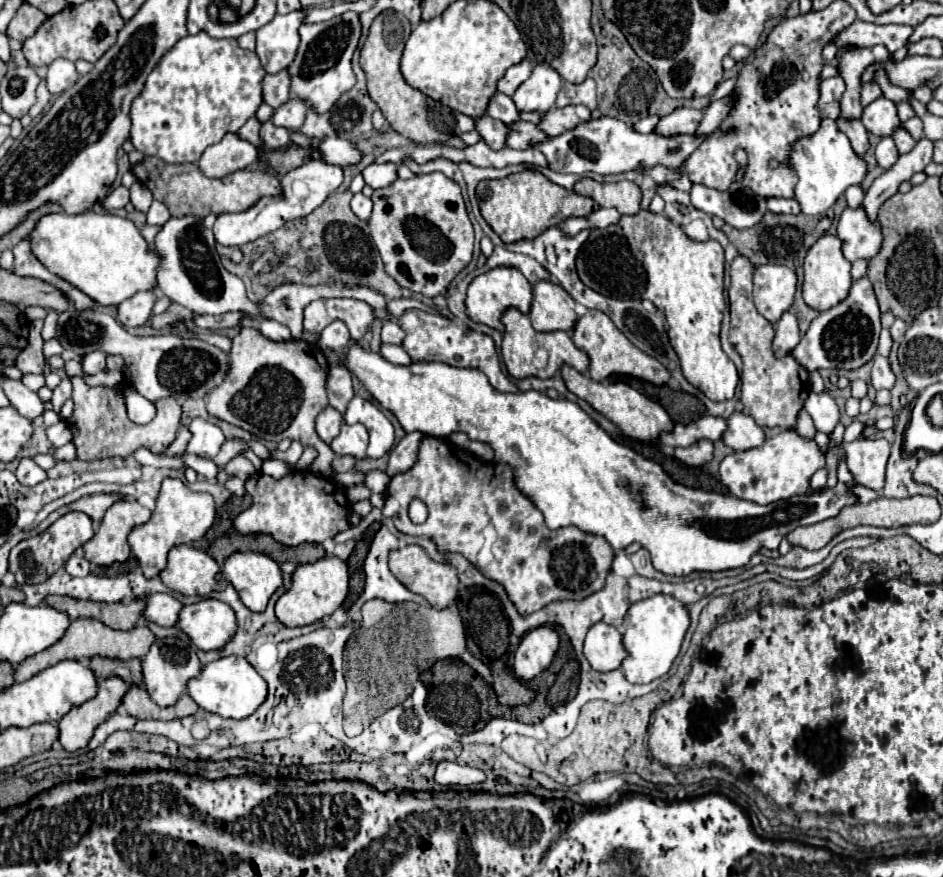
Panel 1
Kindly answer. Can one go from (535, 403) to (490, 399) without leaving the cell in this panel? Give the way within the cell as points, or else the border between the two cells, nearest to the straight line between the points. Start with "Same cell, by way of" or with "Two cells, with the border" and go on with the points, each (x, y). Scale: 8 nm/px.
Same cell, by way of (516, 417)

